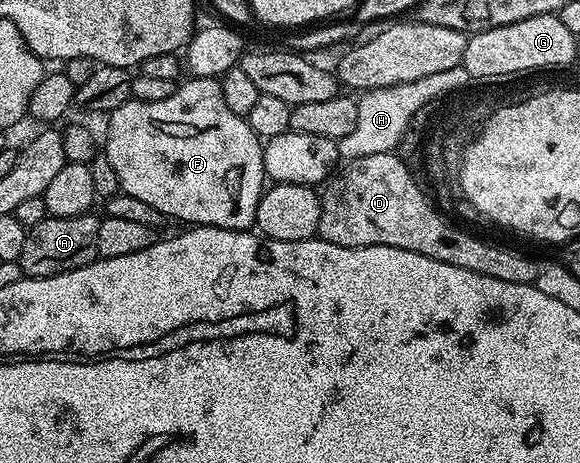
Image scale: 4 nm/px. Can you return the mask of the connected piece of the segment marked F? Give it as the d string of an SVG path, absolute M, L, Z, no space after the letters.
M191 77L167 99L157 102L130 99L111 111L106 121L105 156L113 171L117 171L122 192L149 203L149 207L157 207L164 218L187 221L183 223L191 227L247 231L254 226L257 203L265 188L264 142L251 130L246 117L229 111L220 78Z

